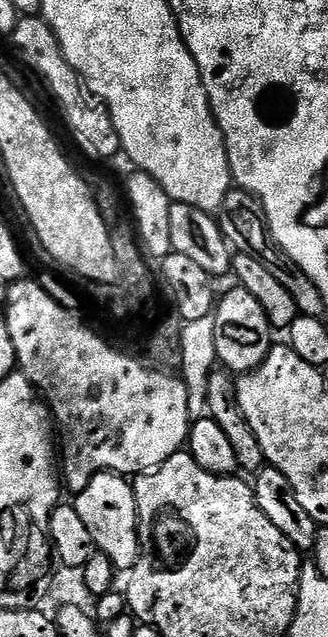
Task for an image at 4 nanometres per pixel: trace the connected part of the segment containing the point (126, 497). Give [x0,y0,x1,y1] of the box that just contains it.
[75,473,139,570]

